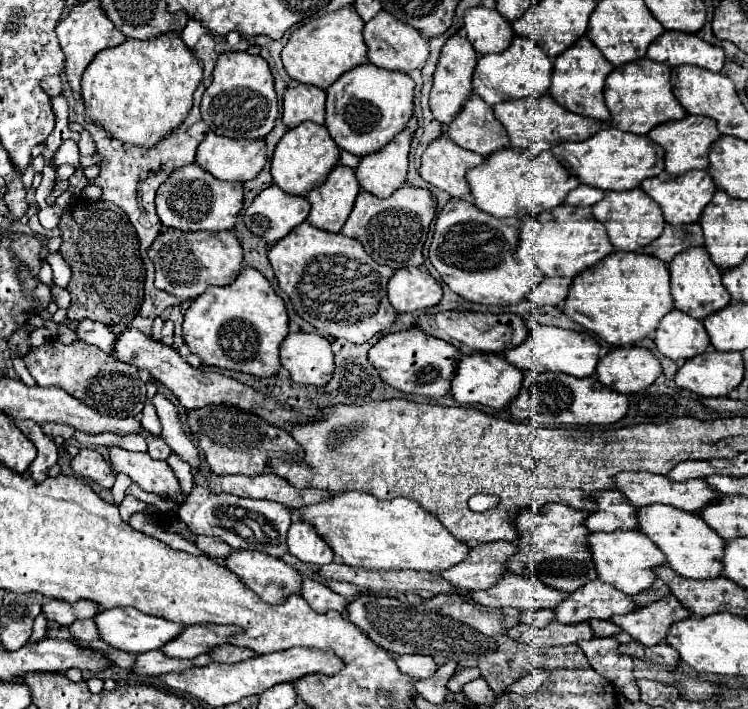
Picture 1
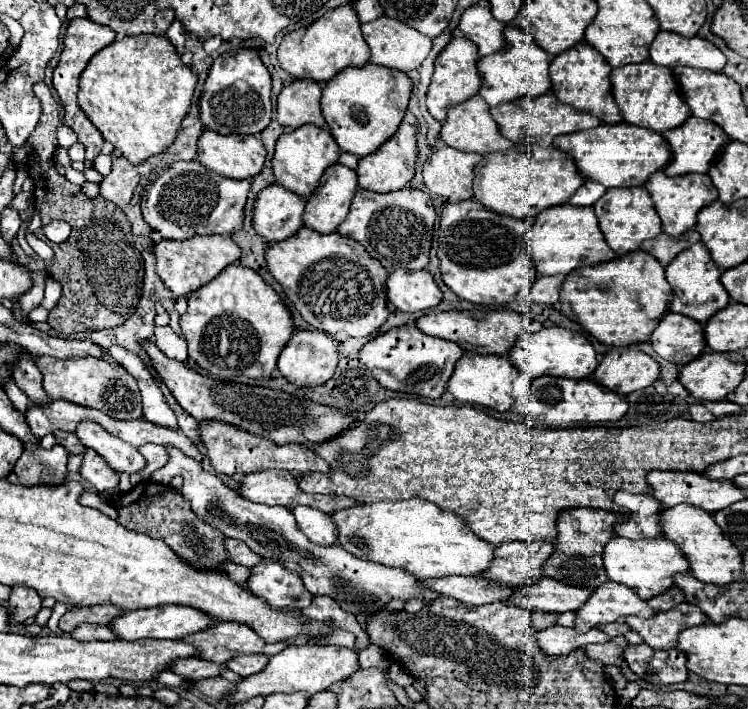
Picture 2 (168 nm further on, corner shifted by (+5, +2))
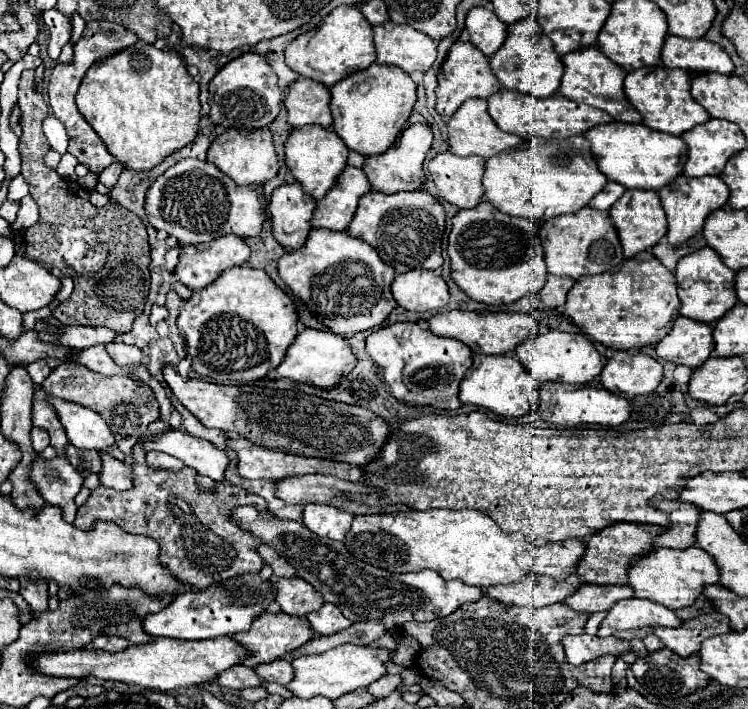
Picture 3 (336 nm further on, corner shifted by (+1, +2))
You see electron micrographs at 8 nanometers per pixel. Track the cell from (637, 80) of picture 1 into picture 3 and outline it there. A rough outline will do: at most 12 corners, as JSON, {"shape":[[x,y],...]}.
{"shape":[[643,67],[625,95],[655,131],[683,135],[711,115],[683,69]]}

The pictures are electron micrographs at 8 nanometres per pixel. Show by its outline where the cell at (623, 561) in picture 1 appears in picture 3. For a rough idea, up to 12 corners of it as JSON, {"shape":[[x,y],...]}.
{"shape":[[701,547],[657,549],[629,569],[635,597],[693,605],[719,569]]}

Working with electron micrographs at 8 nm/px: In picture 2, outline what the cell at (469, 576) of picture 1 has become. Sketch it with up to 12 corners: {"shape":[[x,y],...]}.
{"shape":[[551,541],[501,543],[481,577],[523,587],[543,577]]}

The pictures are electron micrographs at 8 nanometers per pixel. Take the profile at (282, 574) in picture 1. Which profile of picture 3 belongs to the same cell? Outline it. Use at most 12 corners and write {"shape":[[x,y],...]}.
{"shape":[[301,577],[275,579],[287,615],[321,609],[323,595]]}

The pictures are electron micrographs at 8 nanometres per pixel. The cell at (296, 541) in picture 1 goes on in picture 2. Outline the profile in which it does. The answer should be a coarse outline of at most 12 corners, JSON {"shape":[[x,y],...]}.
{"shape":[[311,507],[293,509],[297,527],[317,545],[335,545],[329,515]]}

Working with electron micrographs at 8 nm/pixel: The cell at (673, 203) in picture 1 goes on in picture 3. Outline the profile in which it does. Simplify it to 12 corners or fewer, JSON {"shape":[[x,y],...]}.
{"shape":[[679,175],[659,189],[667,241],[681,245],[729,199],[721,177]]}

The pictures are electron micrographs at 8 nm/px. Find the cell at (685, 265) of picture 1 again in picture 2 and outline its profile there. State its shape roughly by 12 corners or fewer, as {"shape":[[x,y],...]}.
{"shape":[[703,243],[665,271],[669,305],[705,323],[729,305],[721,269]]}

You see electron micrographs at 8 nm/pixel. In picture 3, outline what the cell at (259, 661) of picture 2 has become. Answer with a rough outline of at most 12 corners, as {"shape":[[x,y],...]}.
{"shape":[[283,659],[257,665],[265,681],[287,685],[293,681],[293,665]]}

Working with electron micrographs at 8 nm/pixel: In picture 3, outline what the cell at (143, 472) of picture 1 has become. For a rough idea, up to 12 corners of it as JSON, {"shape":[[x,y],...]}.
{"shape":[[49,397],[69,443],[103,451],[111,429],[83,405]]}

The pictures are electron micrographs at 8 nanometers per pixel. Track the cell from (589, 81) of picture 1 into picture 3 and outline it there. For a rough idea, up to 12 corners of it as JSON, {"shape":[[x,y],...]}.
{"shape":[[599,47],[561,57],[559,93],[641,123],[623,91],[625,69]]}

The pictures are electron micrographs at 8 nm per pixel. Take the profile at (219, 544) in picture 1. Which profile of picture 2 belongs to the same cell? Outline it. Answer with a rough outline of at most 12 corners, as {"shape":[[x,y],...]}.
{"shape":[[225,539],[229,557],[245,567],[261,561],[257,553],[235,539]]}

